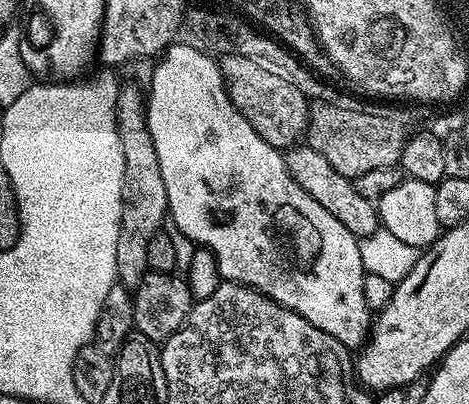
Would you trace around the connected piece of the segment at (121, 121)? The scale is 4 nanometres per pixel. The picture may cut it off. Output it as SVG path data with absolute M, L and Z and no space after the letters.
M132 81L125 82L118 93L116 102L116 124L120 130L122 141L122 157L124 158L124 188L122 189L122 217L118 229L118 261L116 277L129 289L135 289L150 268L146 261L146 253L150 241L165 226L169 218L166 184L162 181L162 169L158 165L158 153L154 153L154 141L148 128L146 95Z

